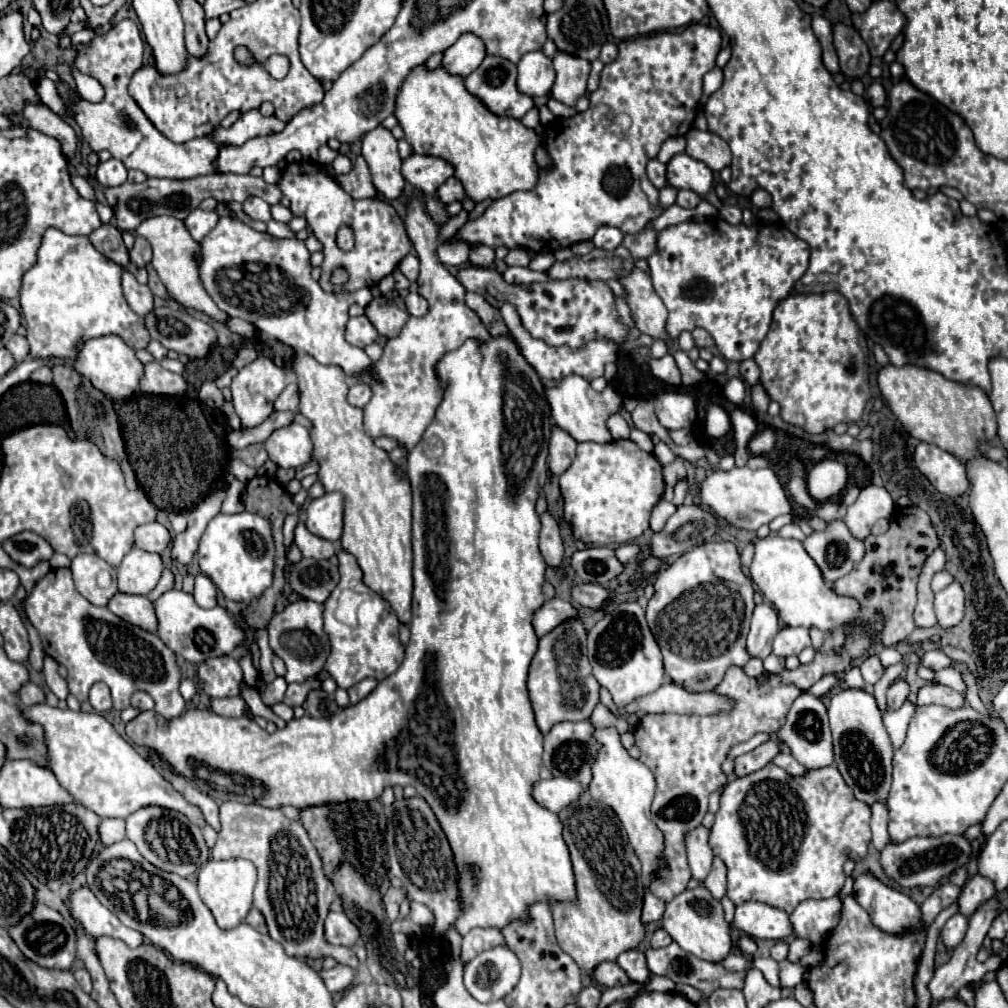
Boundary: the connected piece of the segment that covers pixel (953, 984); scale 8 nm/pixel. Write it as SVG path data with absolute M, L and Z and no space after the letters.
M989 900L987 904L983 904L983 906L973 914L973 918L969 920L969 930L967 930L967 934L965 934L961 946L957 946L957 950L953 950L951 960L949 960L947 964L943 964L943 966L939 966L939 968L935 970L935 976L933 976L933 980L929 982L929 990L931 990L933 1000L957 996L957 992L959 992L963 986L967 986L967 984L971 984L971 982L979 982L987 972L997 972L997 970L1001 968L1003 960L997 958L997 956L991 956L991 958L985 960L985 962L979 962L979 960L977 960L977 952L981 950L983 940L985 940L985 936L987 936L987 932L989 932L989 928L991 928L991 922L993 922L993 918L997 916L997 912L999 912L999 902L997 902L997 900Z

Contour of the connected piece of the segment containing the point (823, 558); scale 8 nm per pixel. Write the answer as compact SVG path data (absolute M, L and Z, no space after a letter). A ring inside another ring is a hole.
M843 520L827 522L825 530L815 530L803 540L807 554L821 568L827 584L849 574L863 558L863 542L849 534Z

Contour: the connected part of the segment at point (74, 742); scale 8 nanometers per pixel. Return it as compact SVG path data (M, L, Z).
M45 702L21 706L21 712L29 722L43 726L47 762L59 784L75 796L77 802L97 812L101 818L127 818L141 806L155 804L183 812L197 826L205 824L201 810L175 792L171 784L163 780L163 776L141 754L137 754L103 716L73 712L69 708L61 710Z

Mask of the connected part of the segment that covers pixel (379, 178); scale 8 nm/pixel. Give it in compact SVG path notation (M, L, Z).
M377 126L363 134L361 154L369 164L373 184L385 200L401 196L405 180L401 176L401 158L397 152L397 140L385 126Z

